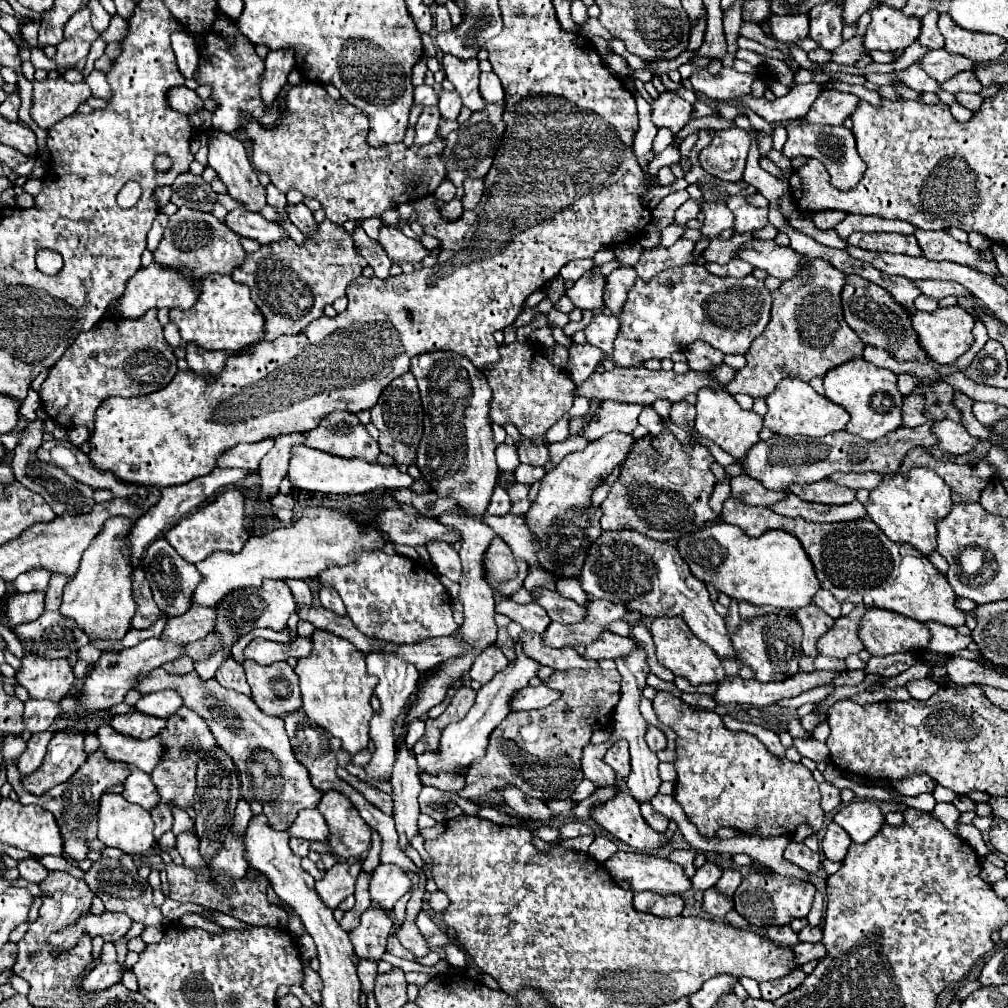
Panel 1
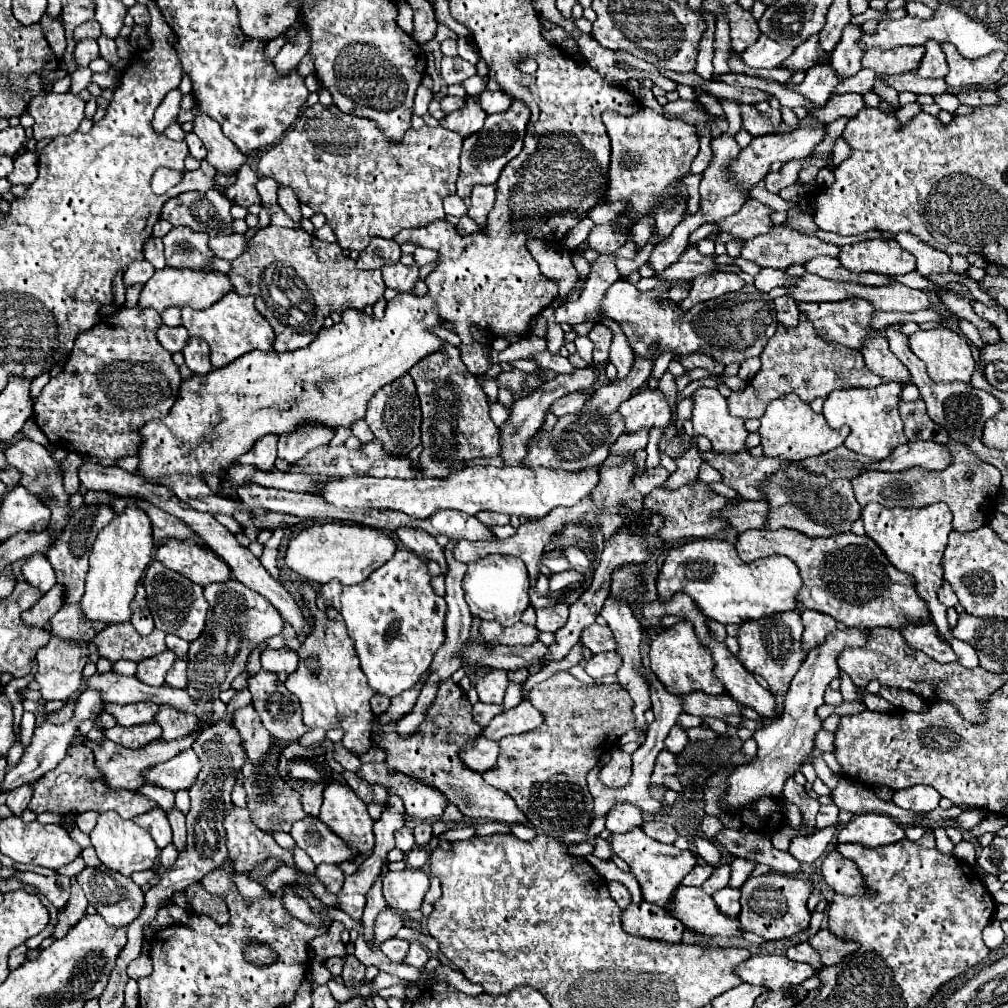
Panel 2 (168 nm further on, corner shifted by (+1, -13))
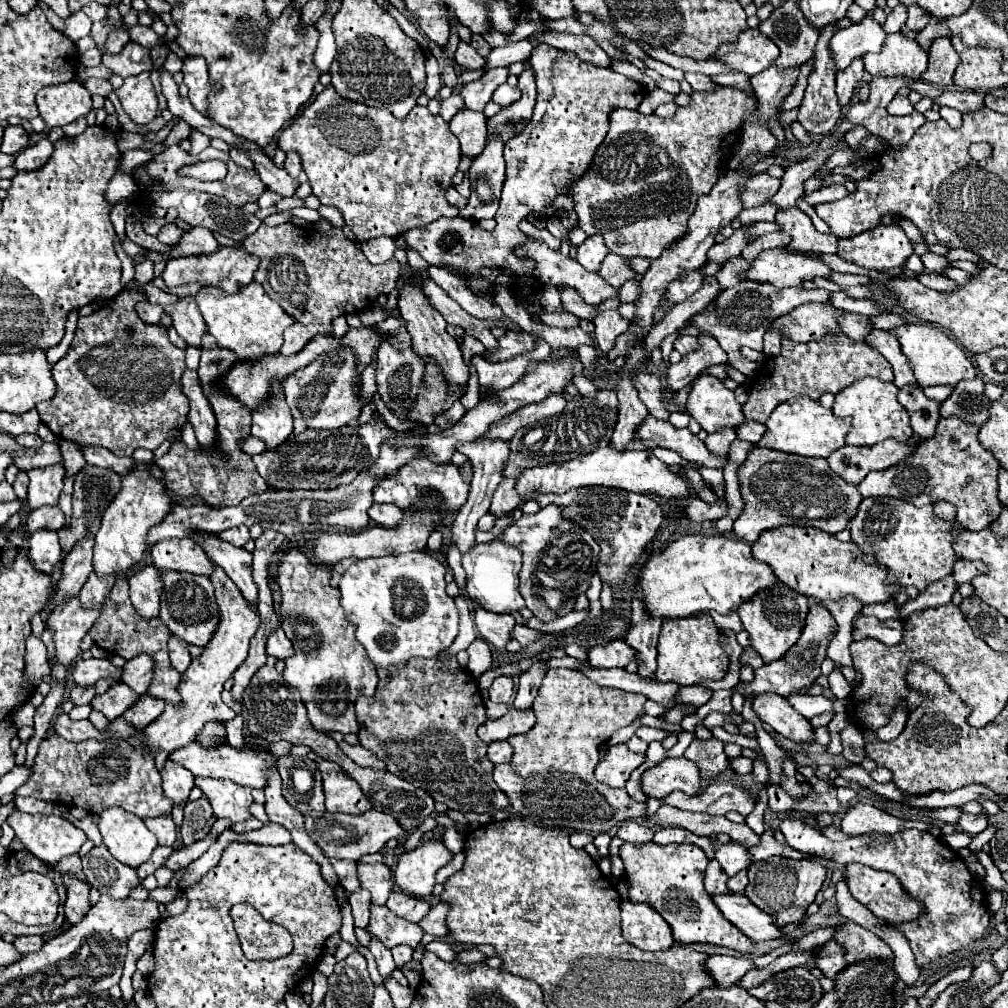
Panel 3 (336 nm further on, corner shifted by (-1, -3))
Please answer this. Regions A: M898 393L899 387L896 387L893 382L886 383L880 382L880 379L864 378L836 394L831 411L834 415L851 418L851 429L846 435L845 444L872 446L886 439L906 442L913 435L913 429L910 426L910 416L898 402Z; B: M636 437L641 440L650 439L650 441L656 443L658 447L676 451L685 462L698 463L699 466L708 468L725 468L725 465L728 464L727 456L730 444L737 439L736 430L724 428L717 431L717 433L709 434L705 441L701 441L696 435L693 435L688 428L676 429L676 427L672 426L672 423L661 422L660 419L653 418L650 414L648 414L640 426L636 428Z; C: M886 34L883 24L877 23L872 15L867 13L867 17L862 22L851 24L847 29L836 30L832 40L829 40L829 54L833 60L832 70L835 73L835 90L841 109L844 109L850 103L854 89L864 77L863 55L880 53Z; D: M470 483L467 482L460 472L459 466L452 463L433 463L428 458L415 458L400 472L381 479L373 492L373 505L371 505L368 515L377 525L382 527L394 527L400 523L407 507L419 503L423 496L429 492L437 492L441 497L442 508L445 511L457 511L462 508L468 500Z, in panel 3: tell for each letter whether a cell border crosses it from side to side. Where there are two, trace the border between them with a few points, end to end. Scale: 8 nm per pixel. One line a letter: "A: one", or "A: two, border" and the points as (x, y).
A: one
B: two, border (703, 441), (703, 444), (711, 452), (726, 457)
C: two, border (861, 58), (856, 58), (842, 72), (835, 73)
D: two, border (374, 503), (395, 504), (404, 510)

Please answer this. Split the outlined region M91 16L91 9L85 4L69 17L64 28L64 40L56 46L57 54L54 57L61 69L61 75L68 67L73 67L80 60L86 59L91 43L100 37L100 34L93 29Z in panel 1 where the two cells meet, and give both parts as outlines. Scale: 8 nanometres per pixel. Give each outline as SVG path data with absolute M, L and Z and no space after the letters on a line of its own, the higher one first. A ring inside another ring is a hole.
M83 5L79 11L69 17L64 28L64 38L83 39L87 43L95 42L100 34L93 29L91 16L89 5Z
M64 38L56 47L57 54L54 60L59 64L60 74L63 75L68 67L73 67L80 60L86 59L91 49L91 43L87 43L83 39Z

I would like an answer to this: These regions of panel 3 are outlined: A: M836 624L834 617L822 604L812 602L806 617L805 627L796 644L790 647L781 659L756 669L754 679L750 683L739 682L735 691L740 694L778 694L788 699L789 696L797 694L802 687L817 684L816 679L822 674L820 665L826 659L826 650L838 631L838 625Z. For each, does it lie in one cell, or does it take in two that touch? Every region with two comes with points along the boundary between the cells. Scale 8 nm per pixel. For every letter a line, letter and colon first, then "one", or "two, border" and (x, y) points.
A: one

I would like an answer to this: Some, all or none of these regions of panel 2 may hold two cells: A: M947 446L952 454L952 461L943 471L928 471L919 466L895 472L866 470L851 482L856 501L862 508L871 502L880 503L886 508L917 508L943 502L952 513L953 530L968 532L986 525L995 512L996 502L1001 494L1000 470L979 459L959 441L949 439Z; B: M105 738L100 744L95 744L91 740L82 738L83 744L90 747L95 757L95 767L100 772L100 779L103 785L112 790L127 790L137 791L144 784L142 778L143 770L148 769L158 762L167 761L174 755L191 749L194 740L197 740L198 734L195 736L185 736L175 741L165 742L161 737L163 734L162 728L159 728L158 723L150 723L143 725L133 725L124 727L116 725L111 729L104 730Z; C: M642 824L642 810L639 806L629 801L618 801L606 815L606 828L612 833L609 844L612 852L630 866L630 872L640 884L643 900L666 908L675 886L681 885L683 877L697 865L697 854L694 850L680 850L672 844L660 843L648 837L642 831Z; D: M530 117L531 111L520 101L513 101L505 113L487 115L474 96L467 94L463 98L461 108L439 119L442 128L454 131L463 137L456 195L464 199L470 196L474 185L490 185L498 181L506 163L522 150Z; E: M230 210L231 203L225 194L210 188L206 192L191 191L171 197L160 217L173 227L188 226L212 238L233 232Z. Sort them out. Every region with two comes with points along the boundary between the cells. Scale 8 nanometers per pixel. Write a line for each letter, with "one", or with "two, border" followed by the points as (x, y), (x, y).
A: one
B: two, border (104, 738), (131, 749), (139, 748), (161, 738)
C: two, border (640, 827), (635, 826), (624, 832), (614, 832), (612, 834)
D: two, border (487, 115), (480, 129), (471, 132), (463, 138)
E: one

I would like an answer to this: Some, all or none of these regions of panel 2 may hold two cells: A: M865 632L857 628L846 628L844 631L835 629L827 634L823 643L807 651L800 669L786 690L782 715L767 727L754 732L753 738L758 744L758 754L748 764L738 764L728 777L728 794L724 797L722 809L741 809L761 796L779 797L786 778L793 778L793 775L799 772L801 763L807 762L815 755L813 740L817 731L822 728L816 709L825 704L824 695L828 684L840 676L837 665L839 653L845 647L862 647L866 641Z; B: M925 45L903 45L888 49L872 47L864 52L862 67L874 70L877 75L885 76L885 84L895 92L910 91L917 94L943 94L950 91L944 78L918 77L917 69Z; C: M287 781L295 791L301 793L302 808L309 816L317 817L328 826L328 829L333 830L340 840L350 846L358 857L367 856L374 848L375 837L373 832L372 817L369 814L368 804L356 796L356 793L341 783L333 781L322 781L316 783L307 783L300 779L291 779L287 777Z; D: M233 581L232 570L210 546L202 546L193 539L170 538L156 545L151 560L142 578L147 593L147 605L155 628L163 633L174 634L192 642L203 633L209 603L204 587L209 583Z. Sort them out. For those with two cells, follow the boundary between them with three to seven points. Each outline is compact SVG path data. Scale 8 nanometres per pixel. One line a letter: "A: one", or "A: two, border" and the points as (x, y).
A: one
B: two, border (914, 71), (907, 70), (885, 76)
C: two, border (328, 781), (323, 788), (322, 801), (317, 815)
D: two, border (154, 559), (160, 560), (166, 566), (203, 587)

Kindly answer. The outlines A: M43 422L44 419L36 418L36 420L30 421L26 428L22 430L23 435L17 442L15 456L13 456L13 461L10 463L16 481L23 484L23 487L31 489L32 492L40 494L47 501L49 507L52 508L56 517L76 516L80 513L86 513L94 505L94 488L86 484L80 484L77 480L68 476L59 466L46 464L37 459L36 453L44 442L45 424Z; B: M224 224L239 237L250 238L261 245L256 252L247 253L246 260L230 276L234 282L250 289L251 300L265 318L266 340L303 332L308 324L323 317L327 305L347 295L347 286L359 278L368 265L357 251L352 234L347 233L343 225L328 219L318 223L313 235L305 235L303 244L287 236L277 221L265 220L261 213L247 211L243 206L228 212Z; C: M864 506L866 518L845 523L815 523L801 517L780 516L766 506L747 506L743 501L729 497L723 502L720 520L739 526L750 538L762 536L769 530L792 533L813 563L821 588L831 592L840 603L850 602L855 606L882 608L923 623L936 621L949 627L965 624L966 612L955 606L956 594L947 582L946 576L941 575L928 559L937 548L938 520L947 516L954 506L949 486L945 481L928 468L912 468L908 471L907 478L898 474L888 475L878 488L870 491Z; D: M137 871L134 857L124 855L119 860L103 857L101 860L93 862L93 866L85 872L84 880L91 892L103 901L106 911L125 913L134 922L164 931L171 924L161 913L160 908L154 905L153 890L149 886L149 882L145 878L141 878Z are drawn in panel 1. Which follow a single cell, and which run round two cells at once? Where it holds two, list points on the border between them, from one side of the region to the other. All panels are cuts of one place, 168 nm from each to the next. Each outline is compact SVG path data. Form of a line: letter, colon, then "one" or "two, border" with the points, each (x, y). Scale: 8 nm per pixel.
A: one
B: two, border (287, 236), (274, 240), (261, 245)
C: two, border (866, 517), (891, 540), (908, 543), (927, 557)
D: one

